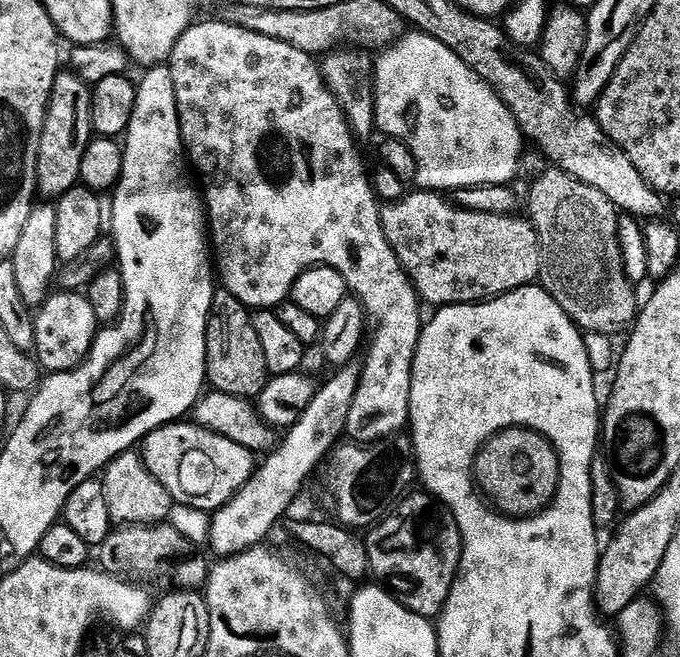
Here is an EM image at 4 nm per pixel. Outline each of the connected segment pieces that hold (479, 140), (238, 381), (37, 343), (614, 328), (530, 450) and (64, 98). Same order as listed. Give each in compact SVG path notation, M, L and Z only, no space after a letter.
M419 30L409 31L400 37L390 48L385 48L379 53L374 64L376 73L376 127L385 137L400 140L404 145L410 147L410 152L414 154L416 164L415 185L422 190L439 192L456 192L462 188L478 188L492 184L507 185L518 172L520 166L520 156L522 154L522 142L524 138L512 112L504 103L500 96L468 64L462 62L454 50L450 50L442 42L438 42L433 36Z
M220 290L213 295L206 330L206 380L215 391L251 401L267 386L270 373L262 342L254 330L253 313L234 294Z
M57 291L49 295L35 317L34 356L45 373L69 372L88 357L88 351L96 340L98 325L94 318L94 306L90 306L87 295Z
M555 166L549 167L549 172L544 172L532 184L532 193L528 196L528 212L530 222L536 228L536 233L540 235L540 274L539 283L544 291L549 292L554 298L554 302L558 302L558 306L562 306L562 310L573 320L577 328L584 332L597 332L598 334L606 334L607 336L619 337L619 332L627 333L629 329L636 323L638 315L638 300L636 304L636 292L633 281L629 280L626 274L626 266L622 258L622 246L620 245L620 217L621 213L612 205L610 198L606 198L606 194L602 194L602 190L594 190L594 186L586 186L586 182L578 182L578 178L574 178L570 174L566 174L561 168Z
M510 428L491 436L480 448L472 478L476 481L476 491L495 511L513 518L527 518L543 512L556 496L560 485L560 461L552 443L545 436L526 428Z
M61 70L52 87L52 101L48 103L48 113L45 115L37 162L36 191L45 201L59 201L61 196L81 183L82 154L86 154L93 139L92 88L75 71Z

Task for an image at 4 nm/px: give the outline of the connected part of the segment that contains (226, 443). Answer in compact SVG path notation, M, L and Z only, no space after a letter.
M177 422L154 430L142 441L142 455L150 474L166 486L177 505L209 514L230 502L254 473L252 452L195 422Z

